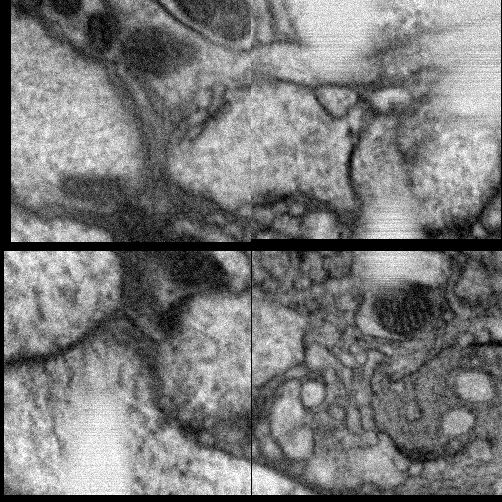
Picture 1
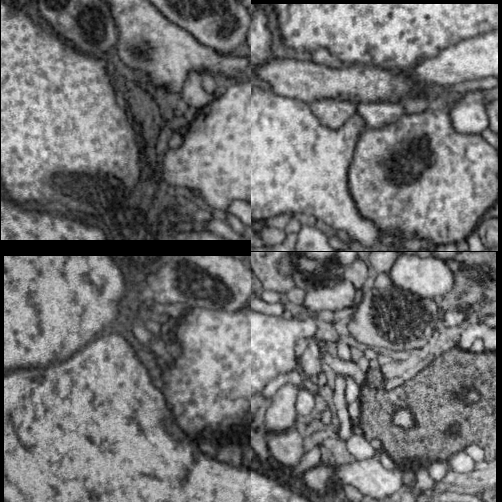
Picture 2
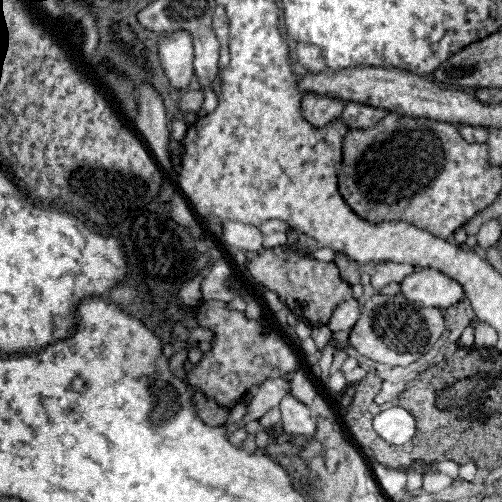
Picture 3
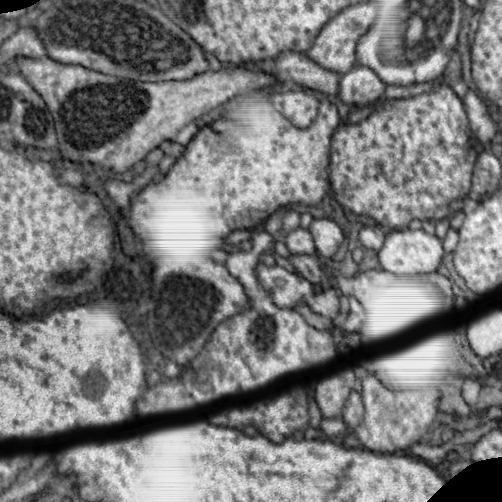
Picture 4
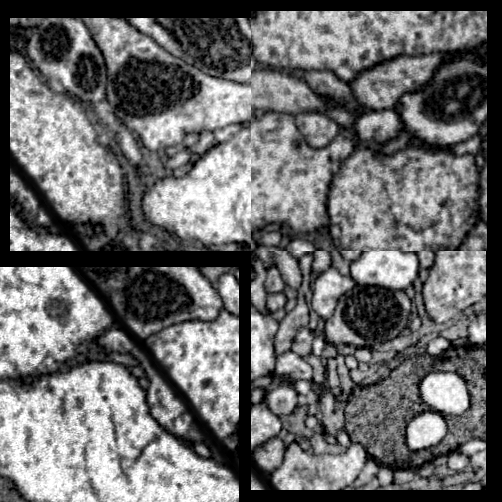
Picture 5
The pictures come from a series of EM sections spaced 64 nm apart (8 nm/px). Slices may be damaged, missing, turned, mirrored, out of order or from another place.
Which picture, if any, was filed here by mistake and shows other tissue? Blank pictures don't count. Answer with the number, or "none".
none

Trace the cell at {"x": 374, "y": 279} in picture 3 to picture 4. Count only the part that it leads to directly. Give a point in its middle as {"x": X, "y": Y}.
{"x": 373, "y": 238}

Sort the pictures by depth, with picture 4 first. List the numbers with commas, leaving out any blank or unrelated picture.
4, 5, 1, 2, 3

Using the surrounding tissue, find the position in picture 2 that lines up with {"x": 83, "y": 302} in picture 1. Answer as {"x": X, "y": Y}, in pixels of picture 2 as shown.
{"x": 82, "y": 314}

